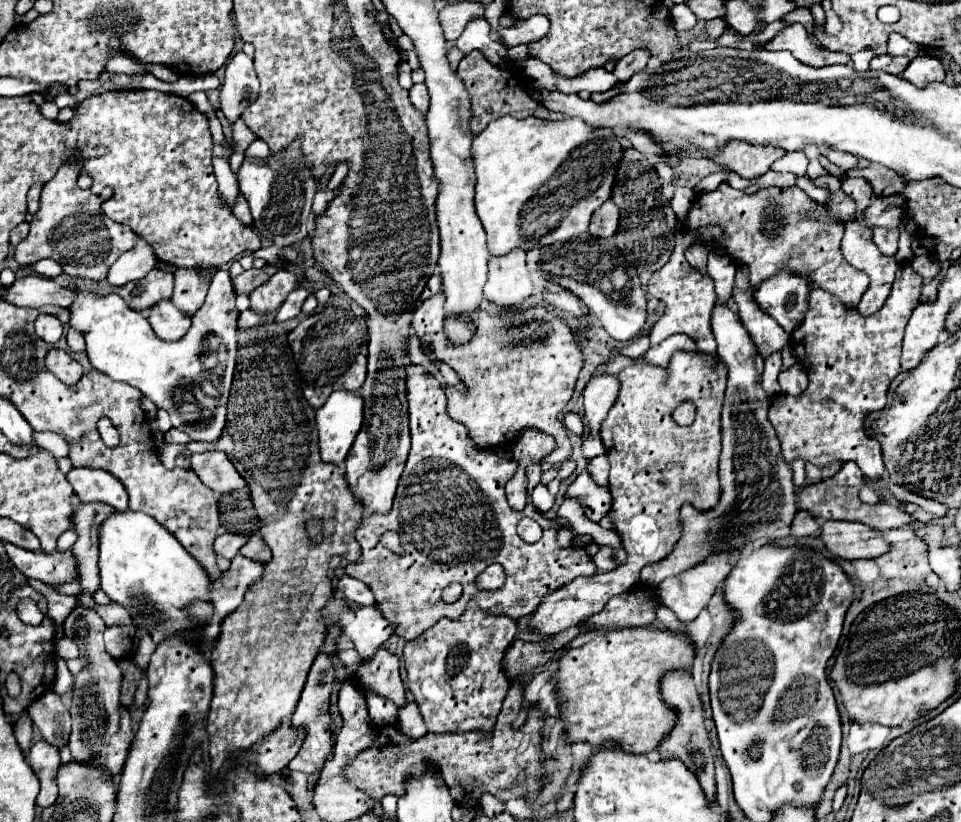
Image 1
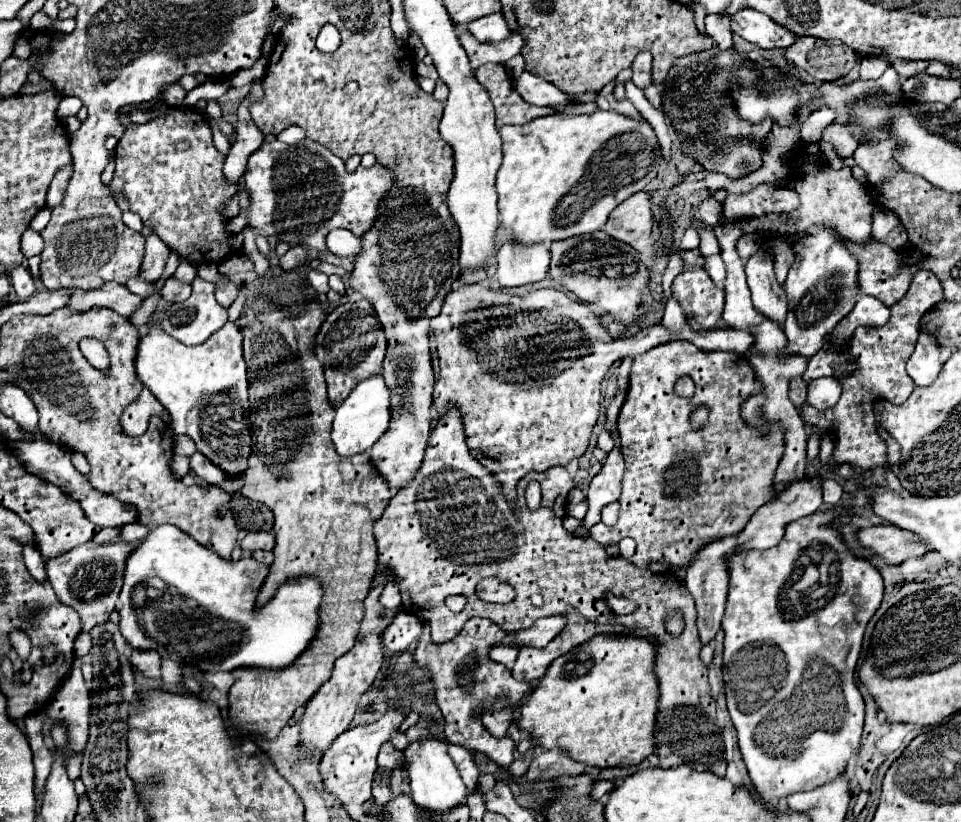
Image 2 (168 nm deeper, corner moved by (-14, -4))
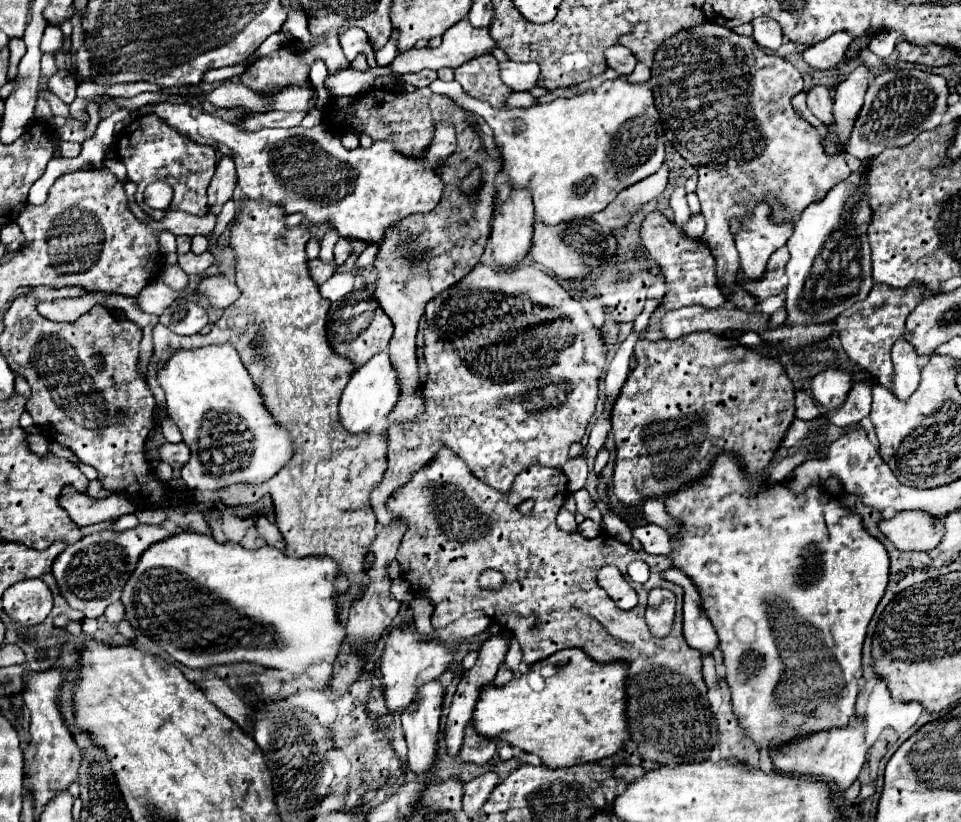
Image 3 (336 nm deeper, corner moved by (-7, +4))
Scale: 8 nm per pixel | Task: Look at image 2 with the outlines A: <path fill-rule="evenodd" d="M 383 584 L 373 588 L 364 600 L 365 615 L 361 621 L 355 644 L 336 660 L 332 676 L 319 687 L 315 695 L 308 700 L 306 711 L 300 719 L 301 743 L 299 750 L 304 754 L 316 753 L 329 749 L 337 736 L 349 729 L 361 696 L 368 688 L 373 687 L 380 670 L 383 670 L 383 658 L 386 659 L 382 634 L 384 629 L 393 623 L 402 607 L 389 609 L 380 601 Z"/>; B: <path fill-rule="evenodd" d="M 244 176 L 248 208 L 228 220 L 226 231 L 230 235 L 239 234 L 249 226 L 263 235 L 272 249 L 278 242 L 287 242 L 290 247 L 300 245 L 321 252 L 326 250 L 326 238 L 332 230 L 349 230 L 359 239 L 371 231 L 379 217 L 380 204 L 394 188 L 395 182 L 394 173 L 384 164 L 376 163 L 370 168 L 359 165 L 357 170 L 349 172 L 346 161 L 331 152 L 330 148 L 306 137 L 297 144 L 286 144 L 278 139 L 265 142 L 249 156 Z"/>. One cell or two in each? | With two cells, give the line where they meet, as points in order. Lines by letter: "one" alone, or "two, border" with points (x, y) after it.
A: one
B: one

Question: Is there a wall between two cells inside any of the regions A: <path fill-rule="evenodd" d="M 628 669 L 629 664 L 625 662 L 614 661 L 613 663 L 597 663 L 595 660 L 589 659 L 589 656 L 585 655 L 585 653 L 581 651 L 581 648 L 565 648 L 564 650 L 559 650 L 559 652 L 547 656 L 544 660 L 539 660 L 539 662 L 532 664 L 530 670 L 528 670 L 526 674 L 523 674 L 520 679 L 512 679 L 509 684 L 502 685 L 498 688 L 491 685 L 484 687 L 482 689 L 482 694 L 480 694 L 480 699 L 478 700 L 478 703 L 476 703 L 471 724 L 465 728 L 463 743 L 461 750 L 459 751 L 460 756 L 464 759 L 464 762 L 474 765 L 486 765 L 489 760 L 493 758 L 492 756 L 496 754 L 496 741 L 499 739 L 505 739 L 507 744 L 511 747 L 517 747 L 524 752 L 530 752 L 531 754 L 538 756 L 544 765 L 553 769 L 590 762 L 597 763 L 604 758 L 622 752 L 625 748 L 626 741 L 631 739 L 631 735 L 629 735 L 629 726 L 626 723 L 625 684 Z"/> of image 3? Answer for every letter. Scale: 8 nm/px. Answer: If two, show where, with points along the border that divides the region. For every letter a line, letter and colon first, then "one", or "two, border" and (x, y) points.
A: two, border (472, 722), (474, 728), (480, 734), (491, 737), (495, 741)

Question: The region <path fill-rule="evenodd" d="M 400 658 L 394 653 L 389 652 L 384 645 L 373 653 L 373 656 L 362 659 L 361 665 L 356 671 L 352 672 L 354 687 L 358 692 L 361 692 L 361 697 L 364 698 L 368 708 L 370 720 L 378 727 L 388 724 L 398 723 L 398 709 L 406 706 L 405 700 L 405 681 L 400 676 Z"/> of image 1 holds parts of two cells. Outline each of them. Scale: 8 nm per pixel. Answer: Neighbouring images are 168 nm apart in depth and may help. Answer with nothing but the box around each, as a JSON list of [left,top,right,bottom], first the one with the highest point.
[[352,645,406,708],[365,695,398,727]]

